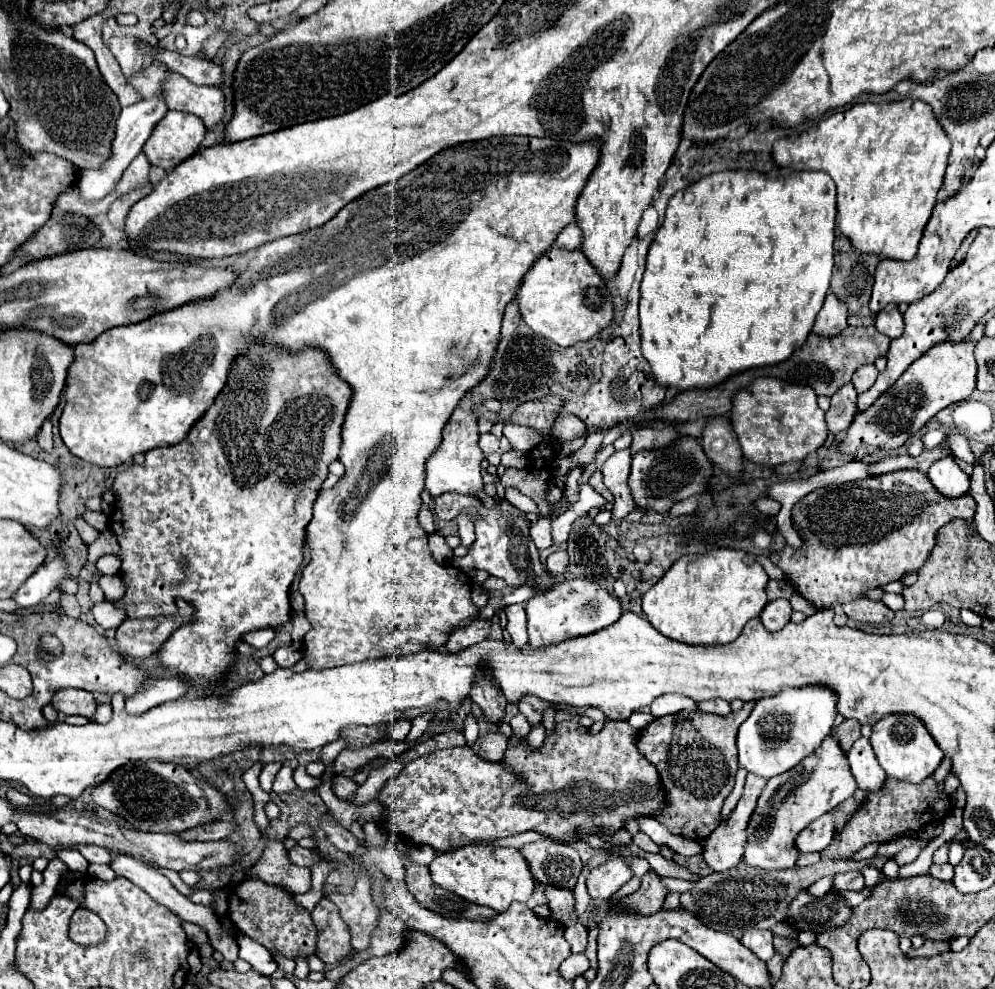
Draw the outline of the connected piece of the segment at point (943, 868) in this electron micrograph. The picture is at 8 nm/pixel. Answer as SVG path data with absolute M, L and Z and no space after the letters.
M946 863L946 865L932 865L928 873L930 873L932 877L936 877L936 879L952 881L952 879L950 879L950 877L952 877L952 867L950 867L950 863Z

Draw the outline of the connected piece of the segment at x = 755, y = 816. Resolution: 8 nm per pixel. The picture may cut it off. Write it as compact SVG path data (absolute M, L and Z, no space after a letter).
M828 735L822 745L806 757L800 765L790 769L788 773L782 773L778 777L772 777L766 783L766 789L762 789L762 795L758 799L758 805L750 817L750 823L746 827L748 839L744 845L744 861L750 867L756 869L790 869L796 865L800 853L794 845L798 833L806 829L814 819L822 817L826 811L832 811L854 795L856 781L850 773L848 759L844 751L840 749L838 741Z

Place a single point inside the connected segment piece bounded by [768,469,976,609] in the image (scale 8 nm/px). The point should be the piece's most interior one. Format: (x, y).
(866, 534)

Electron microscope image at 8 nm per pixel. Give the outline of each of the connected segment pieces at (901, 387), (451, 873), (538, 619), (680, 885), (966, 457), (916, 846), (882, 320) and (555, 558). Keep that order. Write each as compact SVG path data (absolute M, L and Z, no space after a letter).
M946 341L926 351L882 397L878 397L878 401L874 401L874 405L870 405L870 409L866 409L866 413L854 417L846 439L838 445L838 453L848 459L864 459L898 449L940 409L966 401L976 387L976 361L972 351L972 341Z
M466 845L456 851L438 853L430 863L430 873L436 885L460 895L476 905L492 907L504 913L510 903L526 903L534 891L534 877L526 865L526 859L518 849L494 847L494 845Z
M586 579L556 583L552 589L534 595L526 603L528 641L532 647L544 647L550 643L560 643L568 637L590 635L602 627L612 625L620 617L620 613L620 601L596 583L590 583Z
M659 877L662 883L668 889L668 893L673 893L676 891L689 891L692 889L694 883L691 881L686 881L683 879L676 879L671 877Z
M956 435L956 437L952 437L952 439L950 439L950 447L952 447L952 453L954 453L954 457L956 457L956 459L960 459L960 461L964 461L964 463L970 463L970 465L974 465L976 457L974 457L974 453L970 451L968 439L960 439L960 437Z
M916 841L916 843L912 843L910 847L906 847L904 851L900 851L896 857L894 857L894 861L902 867L902 865L908 865L908 863L912 863L912 861L916 861L916 857L920 855L920 851L922 851L922 847L924 847L926 843L924 841Z
M894 303L886 305L886 309L882 309L882 311L876 315L876 323L874 323L874 325L876 325L876 329L878 329L882 335L886 335L886 337L890 337L890 339L900 337L902 331L904 331L902 315L900 315L900 311L898 311L898 307L896 307Z
M554 551L552 555L548 555L546 567L548 567L548 571L550 571L552 575L560 577L560 575L566 571L566 567L568 567L567 551Z

